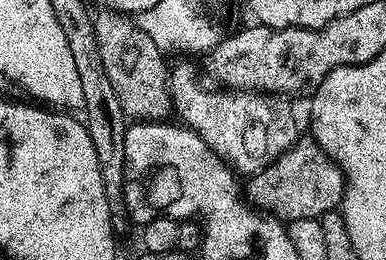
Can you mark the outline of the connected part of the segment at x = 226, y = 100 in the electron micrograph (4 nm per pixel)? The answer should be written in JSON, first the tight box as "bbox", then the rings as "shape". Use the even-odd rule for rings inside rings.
{"bbox":[168,58,300,178],"shape":[[[182,58],[178,65],[171,67],[168,72],[170,85],[170,102],[175,117],[185,127],[191,128],[216,155],[225,160],[235,173],[249,178],[264,170],[280,154],[284,154],[300,138],[298,132],[298,120],[290,109],[291,101],[281,95],[272,92],[239,92],[227,90],[221,86],[214,88],[202,88],[198,81],[198,72],[194,69],[193,59]]]}

